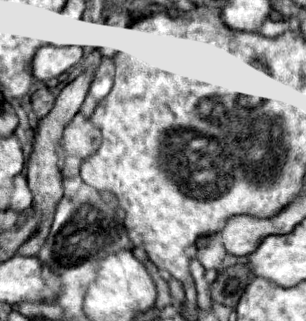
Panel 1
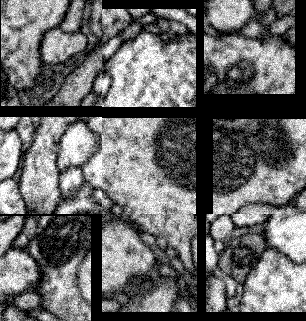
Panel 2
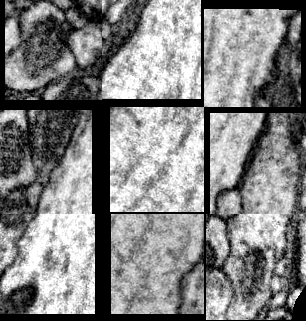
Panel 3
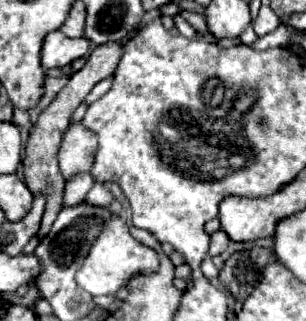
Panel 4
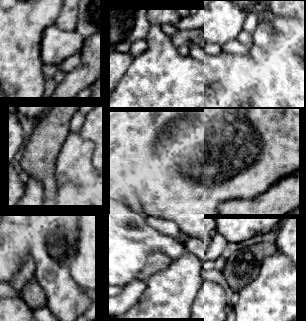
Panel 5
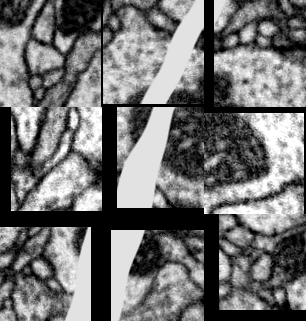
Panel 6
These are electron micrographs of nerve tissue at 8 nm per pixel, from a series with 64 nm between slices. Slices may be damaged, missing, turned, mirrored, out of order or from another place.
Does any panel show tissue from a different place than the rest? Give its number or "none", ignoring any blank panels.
3

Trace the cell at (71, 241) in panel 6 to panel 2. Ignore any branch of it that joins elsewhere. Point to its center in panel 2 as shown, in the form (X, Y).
(117, 253)

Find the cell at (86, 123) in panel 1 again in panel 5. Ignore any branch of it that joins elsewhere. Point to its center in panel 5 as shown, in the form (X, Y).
(74, 165)

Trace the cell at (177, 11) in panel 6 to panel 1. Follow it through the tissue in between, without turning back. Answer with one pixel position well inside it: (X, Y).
(245, 9)

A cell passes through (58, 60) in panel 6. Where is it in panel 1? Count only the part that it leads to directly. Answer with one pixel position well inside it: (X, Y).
(47, 63)

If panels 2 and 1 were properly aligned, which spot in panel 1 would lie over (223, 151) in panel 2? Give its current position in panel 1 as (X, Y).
(207, 157)

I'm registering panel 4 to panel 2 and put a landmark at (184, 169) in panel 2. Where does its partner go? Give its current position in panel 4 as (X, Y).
(188, 159)

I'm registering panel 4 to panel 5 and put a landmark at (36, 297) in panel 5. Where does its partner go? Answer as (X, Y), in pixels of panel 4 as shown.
(35, 302)

